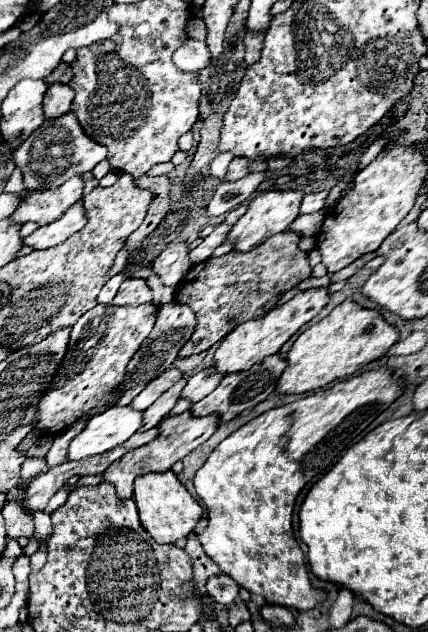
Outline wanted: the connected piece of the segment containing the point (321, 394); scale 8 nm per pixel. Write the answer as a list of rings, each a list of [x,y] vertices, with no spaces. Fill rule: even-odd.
[[[379,367],[375,371],[339,381],[325,391],[321,389],[289,405],[269,409],[223,439],[193,479],[195,491],[205,503],[209,519],[205,531],[201,533],[201,543],[205,553],[219,565],[219,569],[225,575],[231,575],[235,583],[247,589],[251,595],[263,597],[263,601],[269,605],[281,605],[297,611],[307,611],[321,605],[327,599],[327,591],[311,585],[305,559],[301,557],[301,547],[293,537],[291,519],[295,499],[315,475],[331,469],[339,457],[363,437],[367,425],[401,393],[401,381],[393,379],[393,373],[385,367]]]

